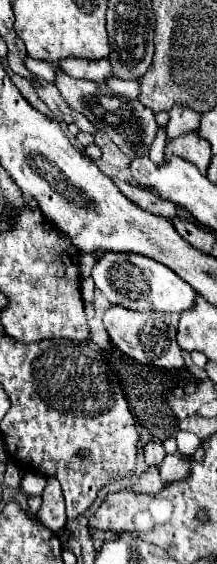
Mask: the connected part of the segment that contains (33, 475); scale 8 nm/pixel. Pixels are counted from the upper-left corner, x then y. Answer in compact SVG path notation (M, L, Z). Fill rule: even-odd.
M29 471L25 473L23 481L21 481L21 489L25 495L41 495L45 487L45 475L37 473L37 471Z

